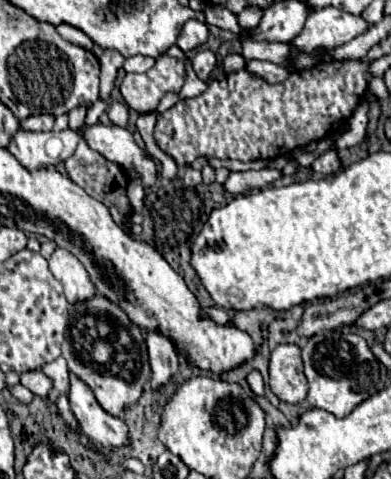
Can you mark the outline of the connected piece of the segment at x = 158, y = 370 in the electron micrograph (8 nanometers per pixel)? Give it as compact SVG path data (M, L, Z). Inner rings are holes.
M151 330L145 336L147 336L147 348L149 348L149 364L153 370L151 384L153 388L159 388L177 372L177 366L179 366L177 346L171 338L161 334L159 330Z

